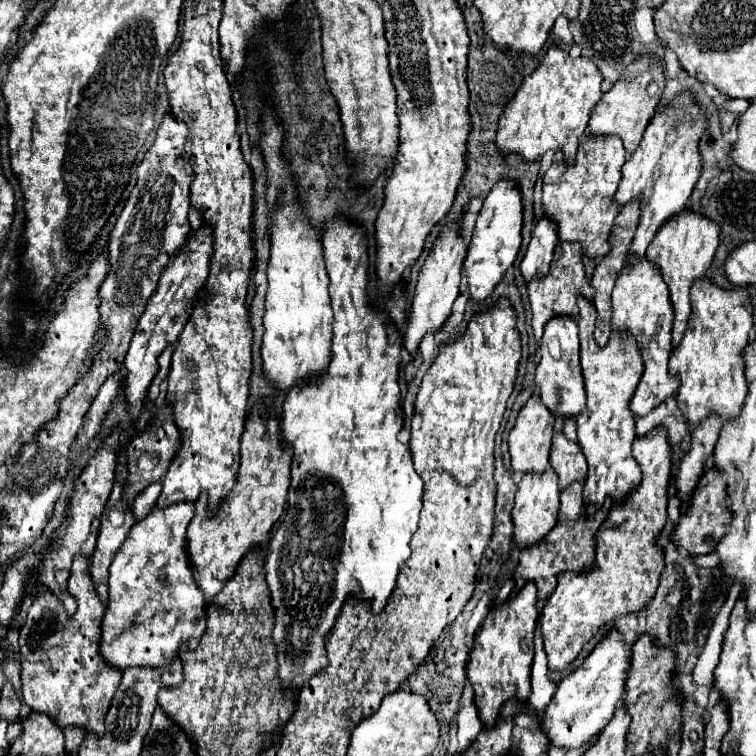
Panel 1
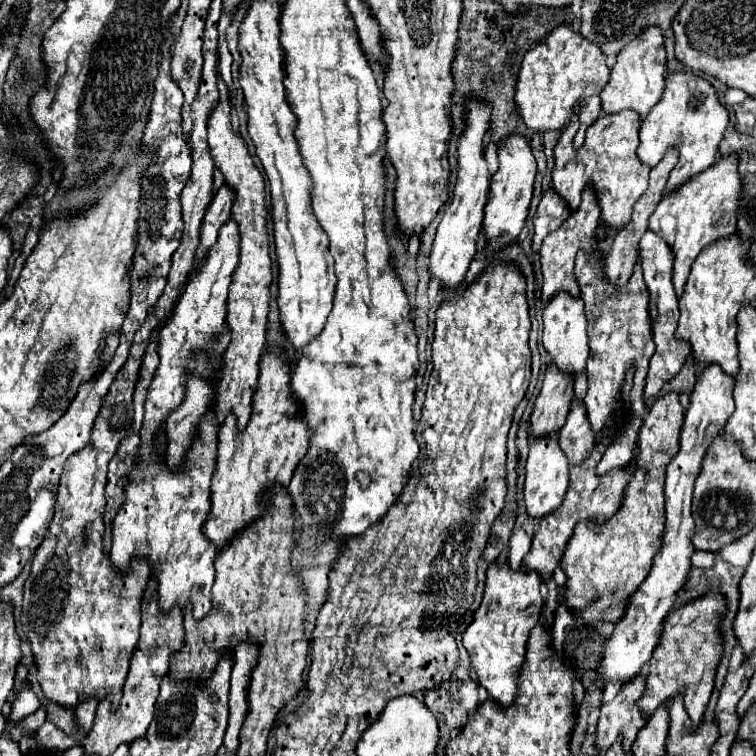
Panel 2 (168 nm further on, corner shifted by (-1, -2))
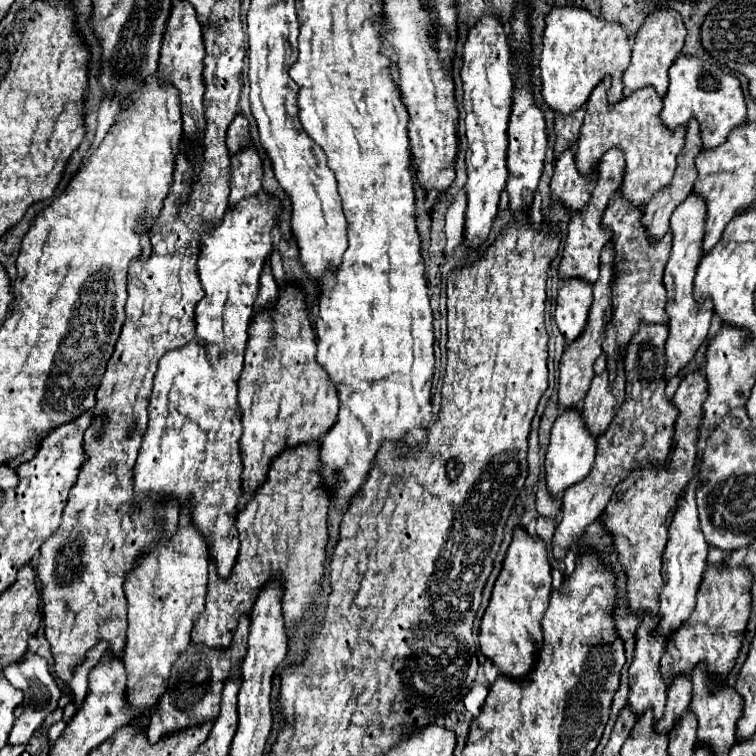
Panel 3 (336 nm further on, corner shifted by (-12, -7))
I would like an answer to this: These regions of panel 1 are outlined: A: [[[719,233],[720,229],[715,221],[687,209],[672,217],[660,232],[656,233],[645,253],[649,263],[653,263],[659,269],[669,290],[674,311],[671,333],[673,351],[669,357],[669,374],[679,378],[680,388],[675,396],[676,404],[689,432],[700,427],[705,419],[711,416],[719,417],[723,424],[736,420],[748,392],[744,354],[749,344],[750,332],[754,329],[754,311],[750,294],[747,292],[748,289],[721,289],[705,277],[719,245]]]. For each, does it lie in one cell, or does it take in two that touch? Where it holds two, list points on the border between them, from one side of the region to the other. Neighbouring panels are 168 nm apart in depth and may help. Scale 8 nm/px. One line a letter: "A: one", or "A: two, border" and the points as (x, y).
A: two, border (705, 277), (696, 280), (691, 285), (689, 290), (689, 318), (683, 337), (674, 348)

